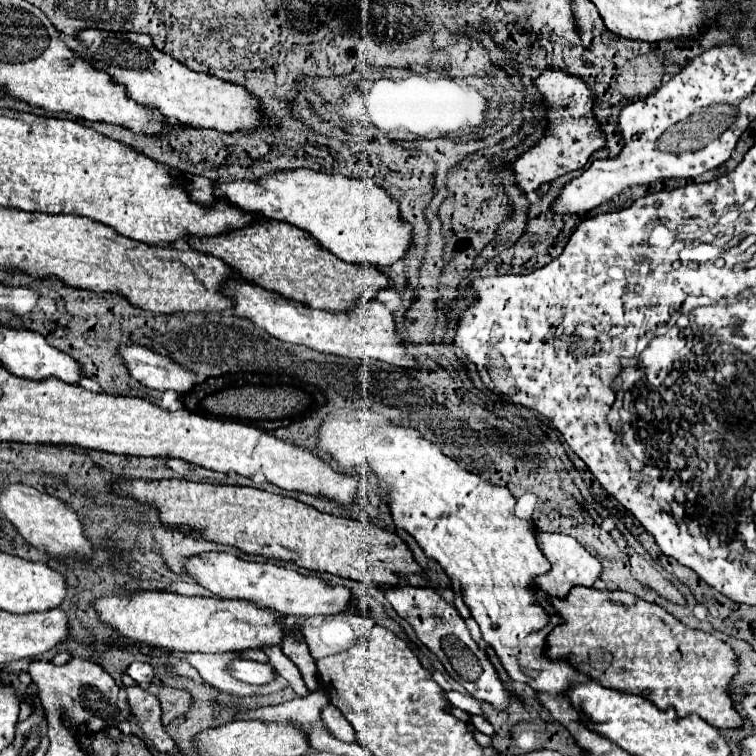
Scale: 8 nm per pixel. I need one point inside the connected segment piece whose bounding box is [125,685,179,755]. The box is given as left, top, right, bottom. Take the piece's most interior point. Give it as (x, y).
(145, 707)

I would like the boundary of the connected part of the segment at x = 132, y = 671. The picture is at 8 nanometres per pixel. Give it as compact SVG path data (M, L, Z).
M133 661L127 669L127 675L131 675L139 685L147 685L153 681L153 667L143 661Z

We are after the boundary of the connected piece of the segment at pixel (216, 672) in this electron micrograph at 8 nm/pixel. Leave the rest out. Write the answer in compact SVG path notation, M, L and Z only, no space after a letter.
M187 653L185 657L187 657L187 661L189 661L195 669L199 669L199 673L201 673L203 677L207 677L207 681L213 683L219 691L225 691L225 693L235 695L235 697L267 695L288 687L278 683L249 685L249 683L241 683L241 681L233 679L233 677L227 675L227 671L225 671L225 665L227 665L231 659L235 659L233 653L223 653L223 655L213 655L213 653Z

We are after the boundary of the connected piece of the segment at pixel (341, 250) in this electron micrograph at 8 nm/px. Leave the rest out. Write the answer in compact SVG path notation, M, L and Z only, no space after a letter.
M293 169L281 173L275 171L257 181L219 183L215 193L231 199L231 203L245 211L285 221L307 231L327 251L349 263L365 261L371 265L393 265L403 259L411 241L409 225L399 219L397 201L389 199L389 195L369 179Z

